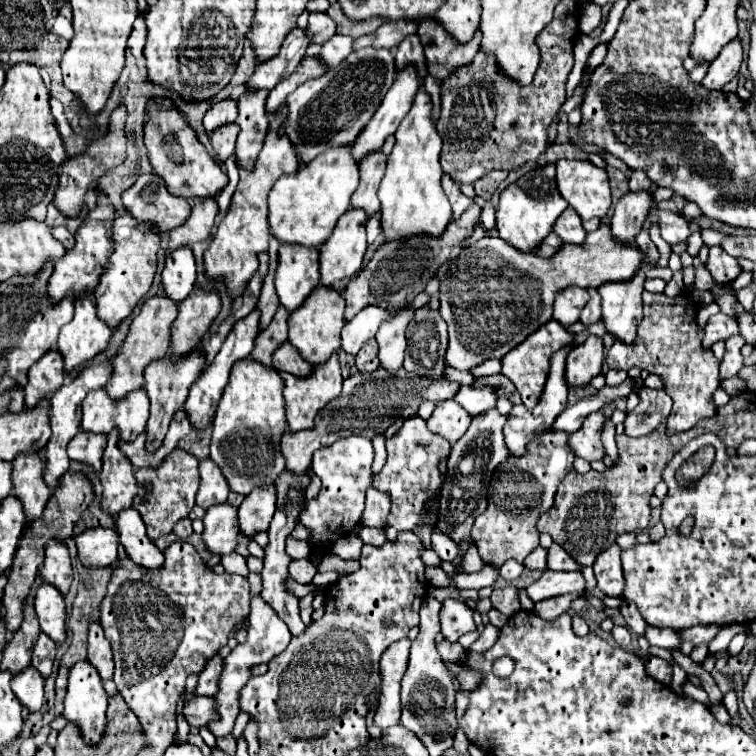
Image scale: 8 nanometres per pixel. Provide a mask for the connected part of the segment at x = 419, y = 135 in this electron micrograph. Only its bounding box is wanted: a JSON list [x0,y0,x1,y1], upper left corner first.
[378,90,452,238]

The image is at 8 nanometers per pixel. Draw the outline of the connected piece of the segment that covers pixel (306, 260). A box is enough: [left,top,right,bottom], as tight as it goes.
[274,246,320,312]

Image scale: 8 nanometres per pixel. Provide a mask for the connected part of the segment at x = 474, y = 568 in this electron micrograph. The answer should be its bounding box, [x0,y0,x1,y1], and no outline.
[462,546,484,573]

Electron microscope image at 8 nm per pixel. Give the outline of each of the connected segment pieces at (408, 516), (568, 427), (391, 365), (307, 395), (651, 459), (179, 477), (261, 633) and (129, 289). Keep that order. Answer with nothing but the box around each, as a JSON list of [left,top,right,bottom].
[[372,416,452,540],[552,380,632,434],[376,310,412,372],[280,352,342,430],[536,419,678,566],[134,448,198,540],[208,594,292,736],[94,212,160,326]]

